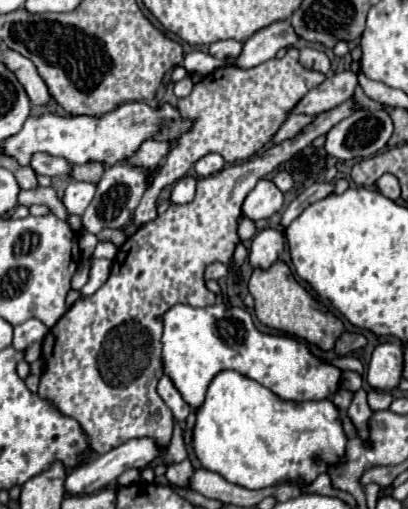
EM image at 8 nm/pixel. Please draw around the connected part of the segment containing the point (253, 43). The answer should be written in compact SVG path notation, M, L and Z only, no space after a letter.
M289 20L273 22L273 24L265 26L263 30L255 32L245 42L243 52L237 58L235 66L253 68L253 66L257 66L261 62L267 62L267 60L275 58L279 48L291 48L297 40L299 40L299 36L295 34L295 30L293 30Z

